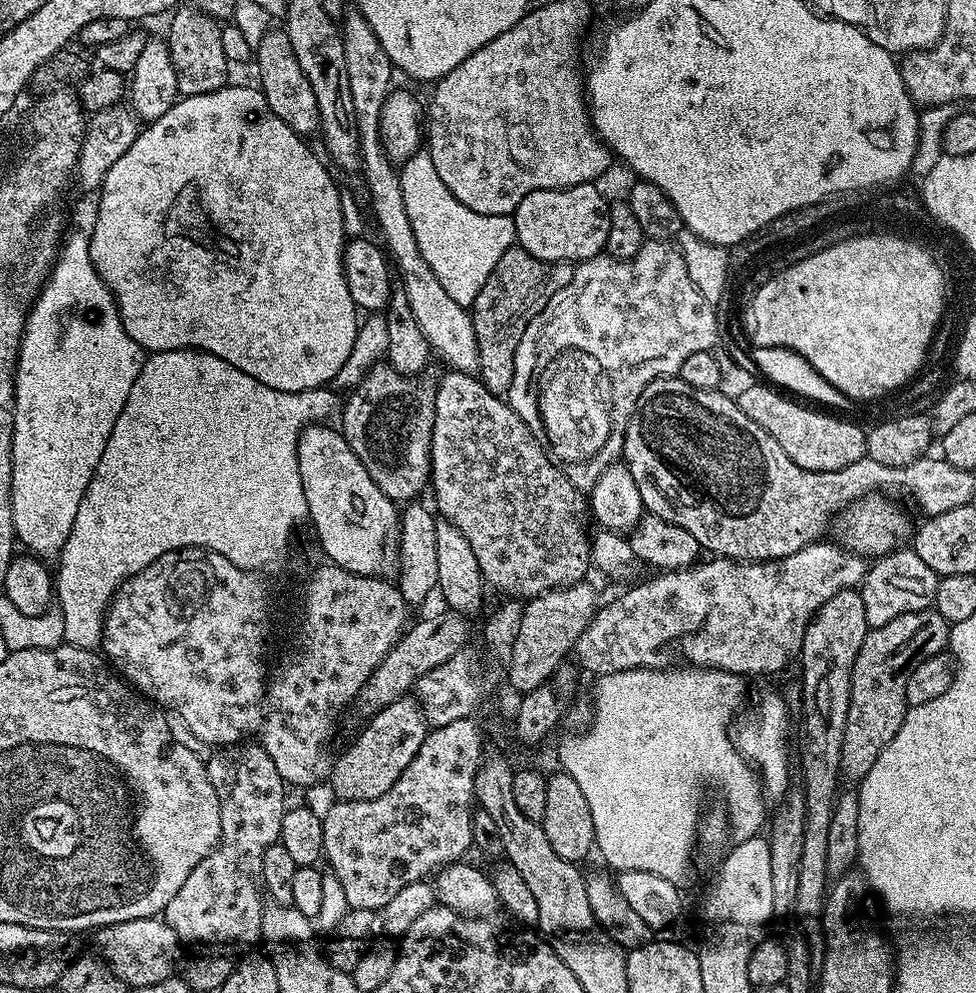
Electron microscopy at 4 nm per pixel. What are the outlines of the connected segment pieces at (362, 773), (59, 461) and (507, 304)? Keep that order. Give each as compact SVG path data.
M411 695L403 696L367 721L360 732L360 737L349 746L348 750L335 759L330 773L332 788L336 791L335 799L373 800L390 790L394 782L410 766L418 754L424 739L428 737L430 725L417 701Z
M82 234L82 236L72 236L69 240L67 237L66 243L63 245L56 263L53 264L52 270L49 272L43 288L39 289L34 303L28 309L28 321L24 323L24 333L20 339L20 353L16 359L16 397L14 398L14 434L12 435L12 493L10 494L10 502L12 503L14 530L18 533L19 543L21 545L25 544L25 546L28 547L25 549L27 549L29 553L39 554L42 550L58 550L60 552L62 546L67 542L68 531L74 526L74 514L78 514L78 506L82 506L82 498L90 486L90 478L94 478L94 470L102 458L102 450L106 450L106 442L110 442L110 434L114 430L114 422L118 422L118 414L122 414L122 406L126 406L126 398L130 398L130 390L134 386L134 382L138 379L138 370L142 370L145 359L146 353L144 349L138 346L138 342L134 342L134 338L130 338L130 334L126 334L126 330L120 321L120 311L116 305L115 298L112 296L112 291L106 286L106 282L102 282L98 270L94 267L91 258L88 256L88 236L84 234Z
M513 246L498 258L498 266L490 270L486 286L478 290L478 298L474 298L470 309L474 338L478 342L478 375L490 394L507 397L514 382L514 354L518 342L522 342L522 334L526 334L526 326L530 326L532 319L562 286L570 286L572 269L571 263L549 264L534 258L534 254L524 248Z

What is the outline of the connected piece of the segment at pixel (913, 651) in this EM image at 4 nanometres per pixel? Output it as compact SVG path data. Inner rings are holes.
M932 608L920 612L898 614L886 626L869 628L865 641L854 661L850 686L849 712L842 738L839 775L846 781L859 782L878 762L878 754L886 750L886 742L898 734L909 707L906 702L906 681L910 674L926 662L926 658L941 655L948 644L950 625Z

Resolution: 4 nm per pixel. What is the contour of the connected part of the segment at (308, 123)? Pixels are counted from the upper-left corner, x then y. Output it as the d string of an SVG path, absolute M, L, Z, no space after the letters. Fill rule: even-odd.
M269 27L268 33L254 45L254 65L260 71L258 87L264 93L266 102L286 126L290 126L298 135L308 138L320 126L318 114L318 98L314 98L314 86L310 86L310 78L302 74L302 66L298 66L298 57L294 55L294 46L290 46L290 38L283 27Z

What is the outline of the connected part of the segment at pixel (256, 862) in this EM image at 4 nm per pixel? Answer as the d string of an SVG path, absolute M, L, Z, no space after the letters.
M258 742L225 744L213 752L216 753L207 757L206 763L210 786L214 786L218 794L218 806L222 814L220 842L201 864L190 870L190 878L186 878L186 882L182 882L178 889L178 894L170 898L170 906L164 908L162 919L176 931L177 938L185 945L257 943L260 940L264 904L260 900L262 888L256 875L265 850L280 839L282 818L286 811L286 785L274 767L274 760Z

